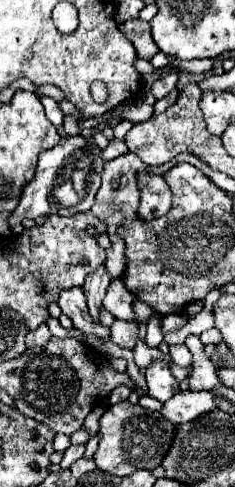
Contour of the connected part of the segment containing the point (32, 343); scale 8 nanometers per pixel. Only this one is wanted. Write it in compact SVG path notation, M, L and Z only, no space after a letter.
M44 323L42 327L38 327L36 331L30 331L26 335L26 347L44 347L48 341L50 341L50 331L48 331L48 325Z

